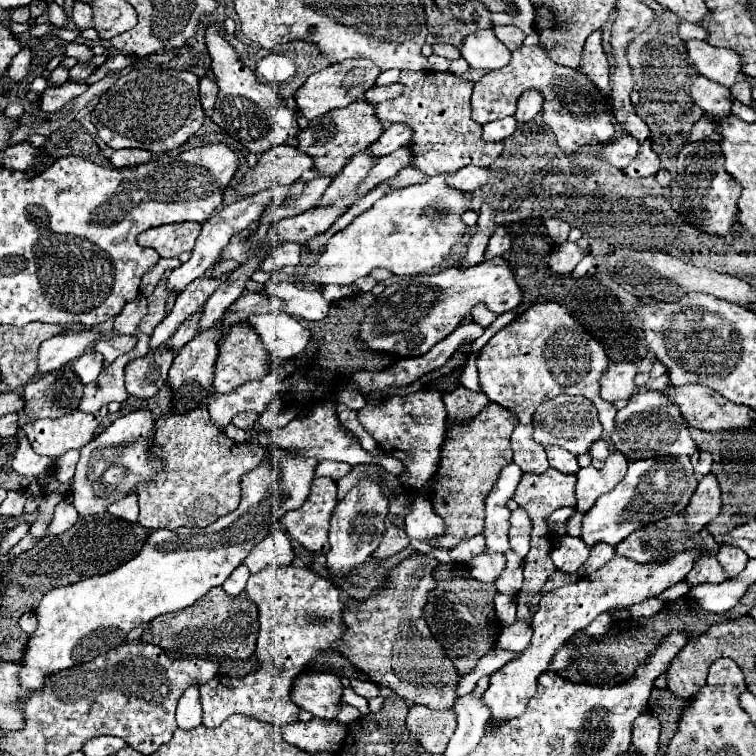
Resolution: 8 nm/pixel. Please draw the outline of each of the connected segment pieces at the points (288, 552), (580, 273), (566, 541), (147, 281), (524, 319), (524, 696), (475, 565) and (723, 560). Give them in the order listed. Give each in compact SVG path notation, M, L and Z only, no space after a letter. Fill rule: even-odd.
M276 529L250 551L250 555L244 559L244 563L250 569L250 573L258 573L272 565L288 567L294 559L296 559L296 555L294 555L294 549L292 549L292 543L290 543L286 531Z
M588 254L586 255L582 261L580 263L578 263L578 265L574 268L573 272L572 272L572 277L574 277L574 279L579 279L584 277L589 269L593 266L593 263L595 261L595 258L593 255Z
M562 535L556 539L556 547L552 551L552 561L556 563L556 567L560 571L574 573L580 567L584 567L584 563L590 557L590 551L592 549L580 537Z
M160 259L160 261L158 261L158 265L156 265L150 273L146 273L146 275L142 277L142 285L140 285L142 295L146 295L146 297L148 297L148 295L156 289L156 285L158 285L158 281L160 281L160 277L162 277L164 269L176 269L178 265L182 265L182 261L180 261L180 259L170 259L170 263L168 263L168 259Z
M538 303L532 305L518 321L506 325L498 331L480 351L476 359L480 389L490 401L514 411L520 419L520 427L512 433L514 463L524 473L544 473L548 469L544 445L532 439L532 415L544 399L554 399L556 395L582 395L590 399L604 427L604 435L610 437L616 429L618 409L600 399L600 375L608 367L608 357L600 343L588 335L588 331L574 319L560 303Z
M690 551L676 555L674 559L666 563L648 563L648 565L638 565L630 559L616 555L594 575L584 577L572 585L564 585L560 589L544 593L532 619L532 631L534 631L532 645L522 653L522 657L518 657L516 661L510 661L500 671L496 671L490 677L490 685L486 693L482 695L484 705L490 709L490 721L502 723L502 721L520 717L526 711L526 703L536 693L538 675L546 671L548 661L552 659L556 649L564 645L576 631L588 627L604 611L610 611L614 607L630 607L650 597L658 597L662 591L682 581L686 575L684 571L690 571L690 567L692 567Z
M480 553L470 561L472 577L482 581L482 583L494 583L504 569L506 569L506 557L504 555Z
M722 543L720 551L718 551L718 561L724 567L724 571L728 573L728 579L734 579L746 569L748 555L742 549L738 549L736 545Z

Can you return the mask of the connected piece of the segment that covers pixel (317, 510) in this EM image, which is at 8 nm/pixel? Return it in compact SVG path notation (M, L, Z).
M318 477L312 481L310 495L304 505L286 513L280 521L288 535L302 547L314 553L326 553L330 549L328 531L336 503L336 481L330 477Z

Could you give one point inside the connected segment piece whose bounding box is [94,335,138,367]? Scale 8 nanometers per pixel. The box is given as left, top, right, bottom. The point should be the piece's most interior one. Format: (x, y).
(119, 344)

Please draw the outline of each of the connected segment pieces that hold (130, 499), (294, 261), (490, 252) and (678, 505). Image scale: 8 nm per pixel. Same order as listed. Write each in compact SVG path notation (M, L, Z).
M130 493L124 499L112 503L108 507L108 513L114 517L120 517L120 519L128 519L130 523L138 523L138 497L136 497L136 493Z
M282 243L280 247L274 247L268 257L262 263L262 269L266 273L274 273L284 267L296 267L300 263L300 245L298 243Z
M498 225L494 235L488 241L486 247L486 259L492 259L496 255L504 255L512 245L512 237L510 237L510 227L508 225Z
M688 455L630 461L624 479L610 493L602 495L594 503L594 507L584 515L580 537L588 545L594 545L598 541L616 545L622 539L626 539L632 531L636 531L640 525L684 511L684 507L688 505L690 497L696 491L696 485L698 479Z

